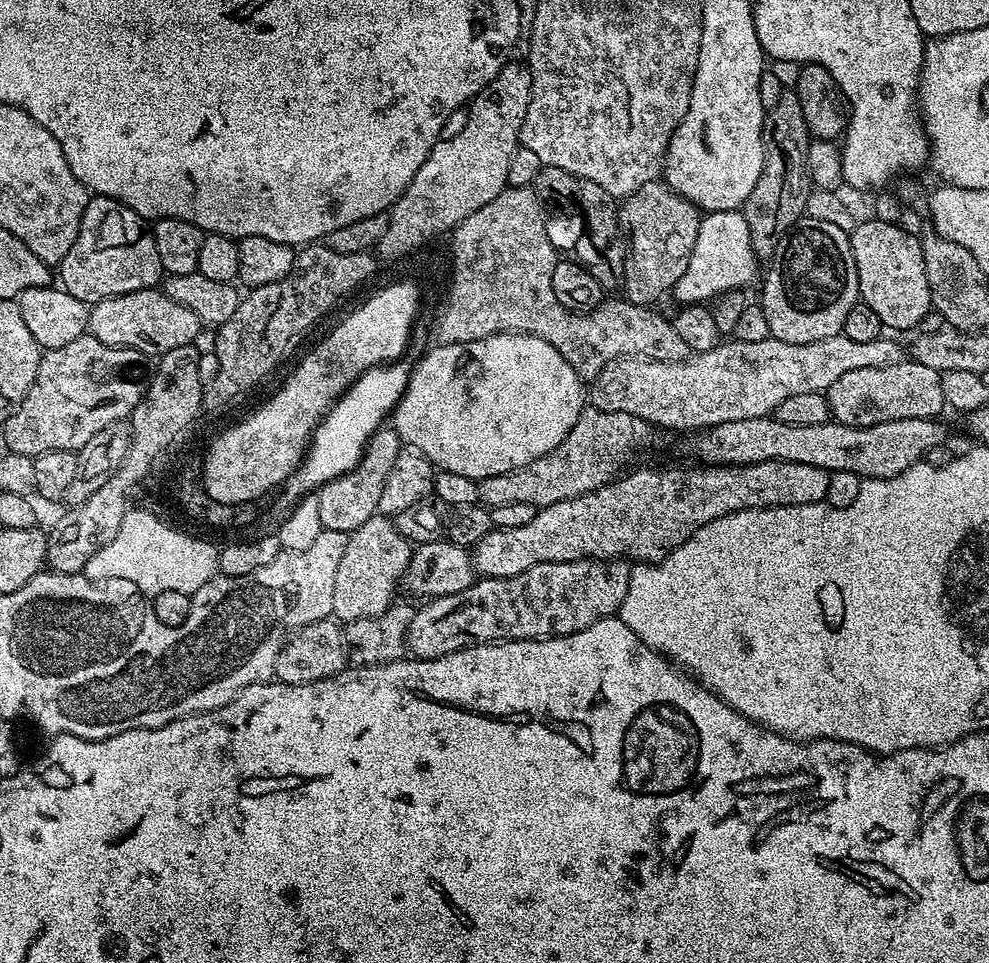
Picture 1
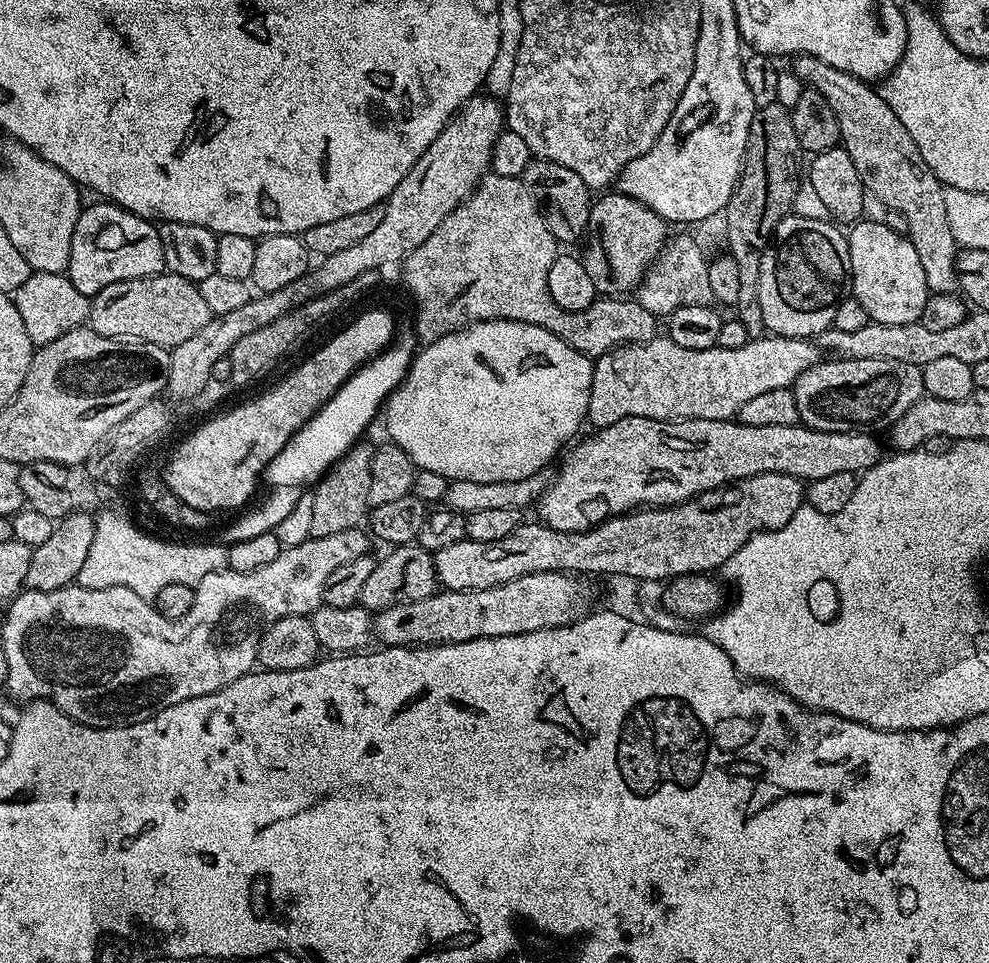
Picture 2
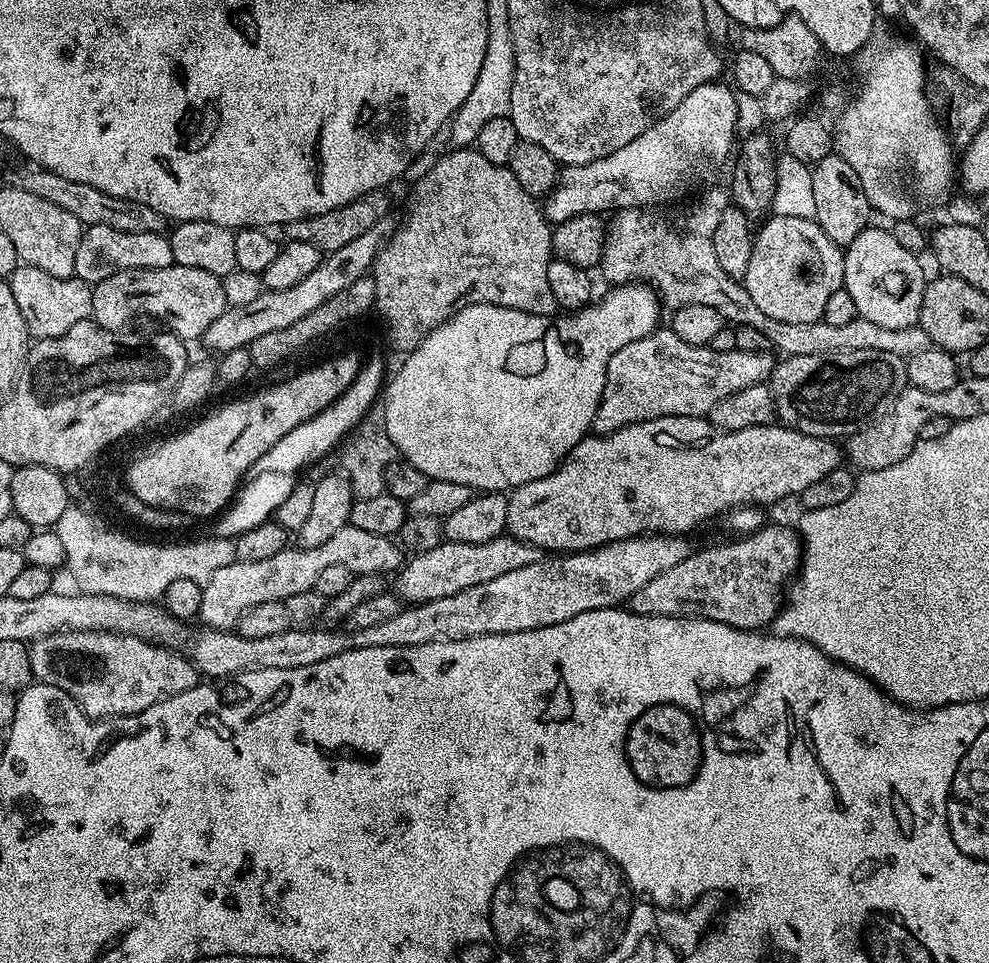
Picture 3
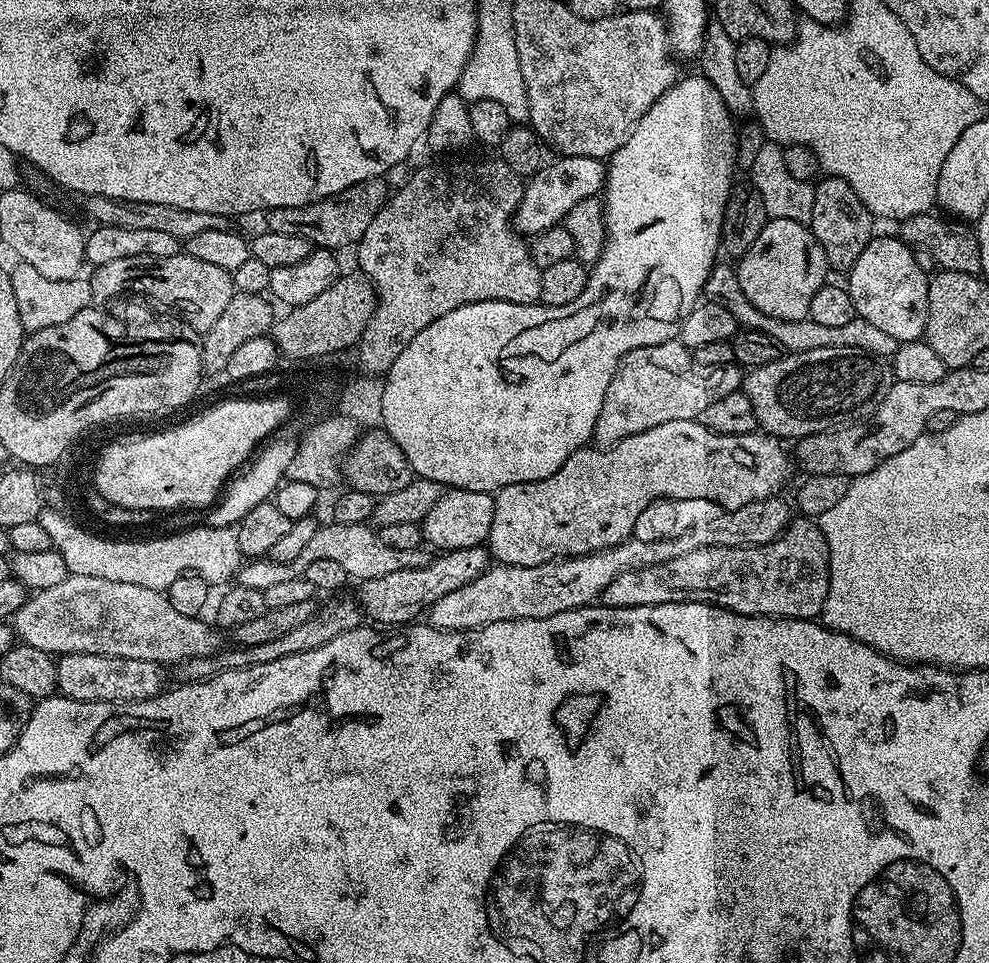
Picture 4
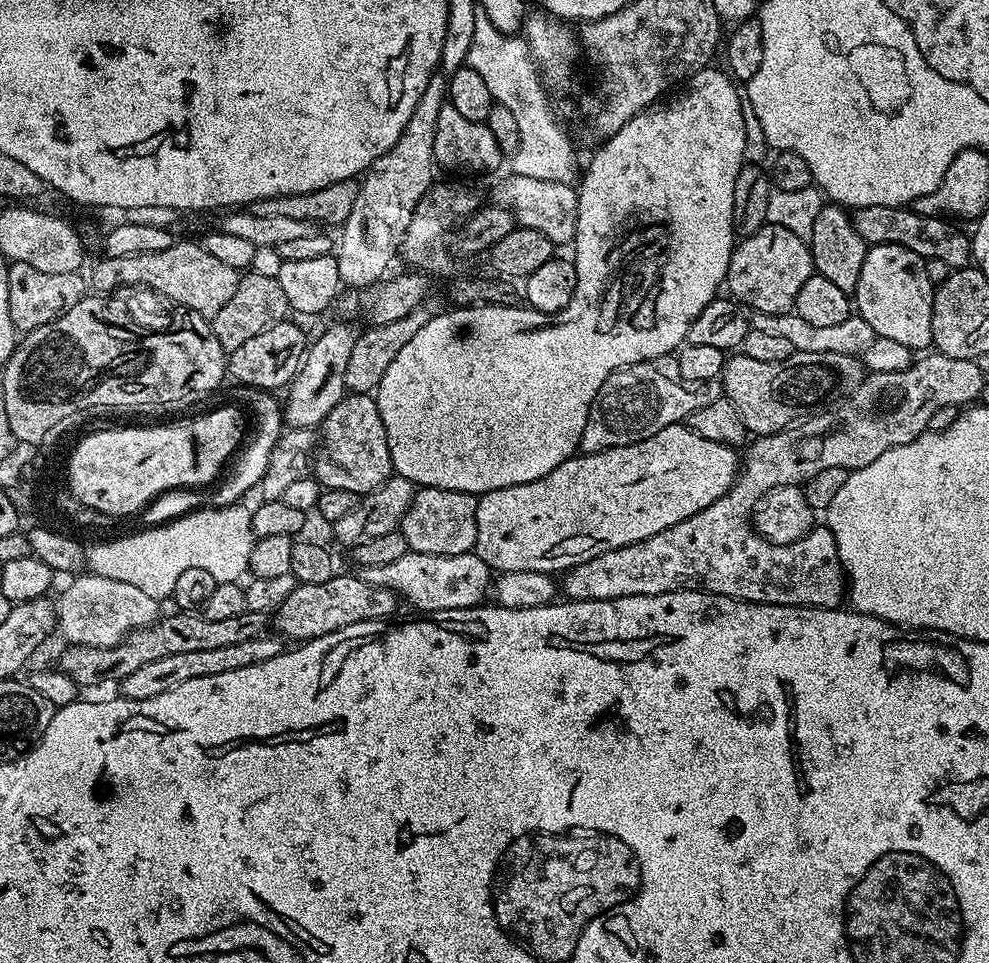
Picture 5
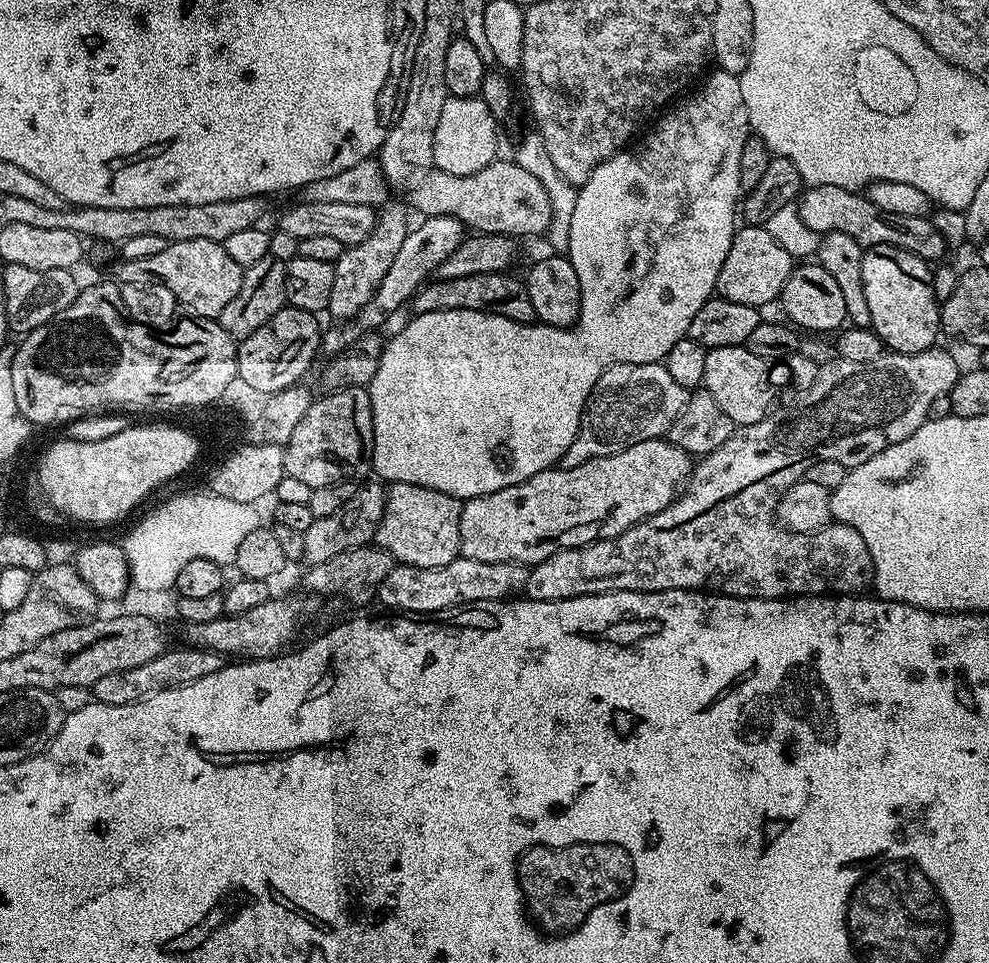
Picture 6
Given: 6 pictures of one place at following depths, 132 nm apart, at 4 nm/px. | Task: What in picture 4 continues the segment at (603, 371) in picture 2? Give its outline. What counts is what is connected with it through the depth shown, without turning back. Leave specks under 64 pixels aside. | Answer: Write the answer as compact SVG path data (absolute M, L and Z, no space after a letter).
M679 339L630 350L620 359L615 374L610 378L610 386L606 386L591 443L611 446L622 438L650 430L650 426L662 426L662 422L695 420L717 398L739 392L741 388L742 369L739 364L697 367L693 353Z

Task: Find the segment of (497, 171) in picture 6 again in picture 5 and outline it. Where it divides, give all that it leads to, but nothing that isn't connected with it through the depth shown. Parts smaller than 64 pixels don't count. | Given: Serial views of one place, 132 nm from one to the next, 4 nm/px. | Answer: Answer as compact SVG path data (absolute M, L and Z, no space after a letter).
M531 174L524 175L502 181L494 196L495 203L501 208L509 208L519 227L533 228L538 230L538 234L546 234L554 246L571 245L575 241L578 226L577 189L570 184L550 182Z

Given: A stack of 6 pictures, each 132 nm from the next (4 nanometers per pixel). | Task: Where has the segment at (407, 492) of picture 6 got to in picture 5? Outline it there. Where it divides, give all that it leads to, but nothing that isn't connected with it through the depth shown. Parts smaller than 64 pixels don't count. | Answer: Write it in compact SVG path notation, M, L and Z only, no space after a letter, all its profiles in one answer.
M417 487L399 526L409 549L422 554L466 554L476 547L476 502L471 492Z

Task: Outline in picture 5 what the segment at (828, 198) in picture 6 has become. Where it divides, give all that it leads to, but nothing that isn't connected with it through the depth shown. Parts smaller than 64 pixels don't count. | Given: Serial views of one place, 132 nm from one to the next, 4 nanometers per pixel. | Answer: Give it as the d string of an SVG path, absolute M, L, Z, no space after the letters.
M866 206L855 209L852 216L852 225L858 230L858 234L864 243L897 244L903 248L909 248L914 254L918 254L925 261L937 260L946 262L949 270L969 267L972 260L972 241L969 233L955 228L953 221L939 216L923 217L913 211L911 207L895 208L894 206Z

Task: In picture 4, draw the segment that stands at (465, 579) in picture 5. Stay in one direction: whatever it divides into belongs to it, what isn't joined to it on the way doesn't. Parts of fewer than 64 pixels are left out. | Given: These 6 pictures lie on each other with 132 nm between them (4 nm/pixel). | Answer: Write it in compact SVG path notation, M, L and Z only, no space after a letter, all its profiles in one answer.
M321 523L317 527L314 538L310 538L306 550L302 550L302 554L294 558L294 562L283 564L274 562L271 558L249 559L238 573L238 582L242 586L263 592L265 588L278 586L278 582L290 582L303 577L306 566L310 566L310 562L318 562L318 558L330 558L330 562L338 562L338 566L342 566L348 577L356 582L382 578L382 574L390 574L393 570L421 568L429 562L429 553L424 553L423 547L414 550L394 550L394 546L386 546L386 542L382 542L382 538L375 531L371 532L368 524L327 523Z

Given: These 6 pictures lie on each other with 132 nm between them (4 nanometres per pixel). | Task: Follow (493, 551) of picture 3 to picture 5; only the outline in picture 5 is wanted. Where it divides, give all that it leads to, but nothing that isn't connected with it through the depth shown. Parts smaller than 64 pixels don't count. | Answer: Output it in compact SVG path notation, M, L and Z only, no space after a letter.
M338 574L330 578L330 582L297 584L294 590L290 590L286 602L282 602L282 606L276 608L274 628L276 624L275 631L289 641L303 642L337 632L354 622L391 617L395 613L392 611L395 610L396 604L398 605L398 597L390 589L374 586L370 582L361 580L356 574L352 576Z

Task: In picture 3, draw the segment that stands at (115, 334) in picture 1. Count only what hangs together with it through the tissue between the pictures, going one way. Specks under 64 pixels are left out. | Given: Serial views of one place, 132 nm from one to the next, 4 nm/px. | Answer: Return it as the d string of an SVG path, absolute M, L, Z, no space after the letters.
M171 264L162 266L162 270L122 270L118 274L110 274L102 282L94 285L92 290L92 314L91 319L96 324L110 332L123 329L130 318L142 312L146 316L152 316L161 320L169 331L180 337L185 342L199 341L204 331L222 314L228 307L226 294L224 293L224 281L221 277L210 274L207 270L198 270L194 266L182 266Z

